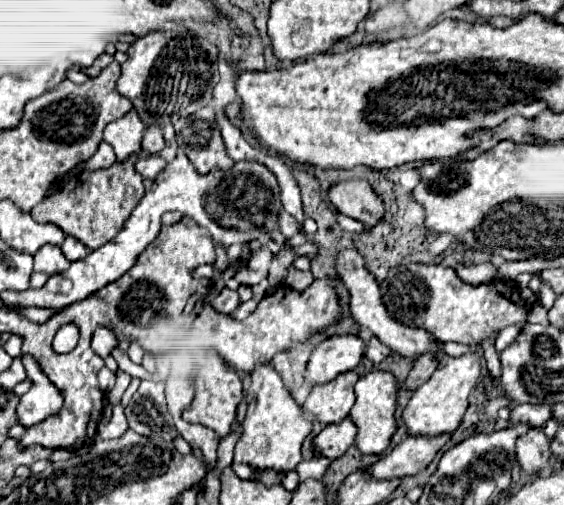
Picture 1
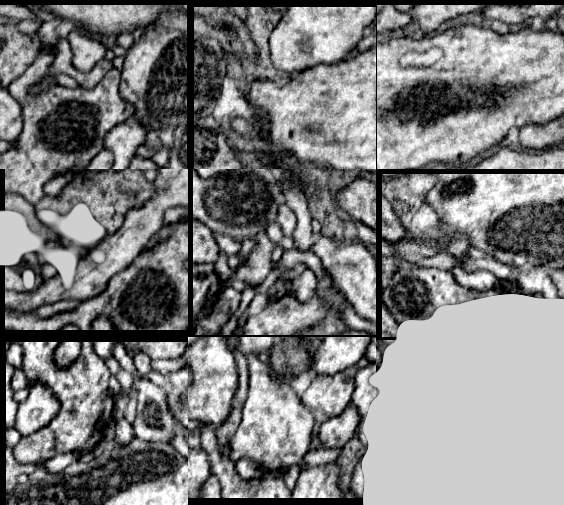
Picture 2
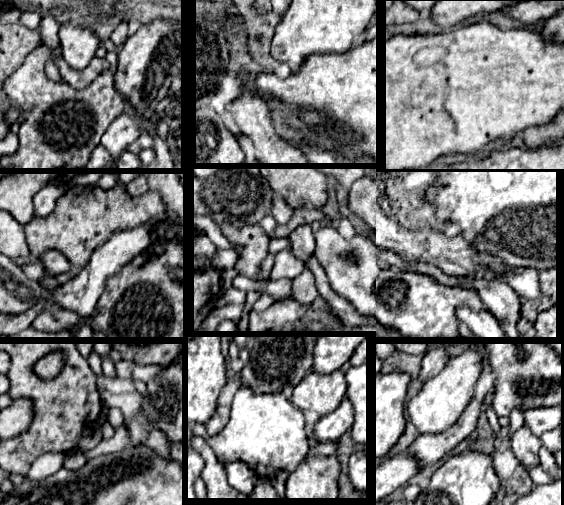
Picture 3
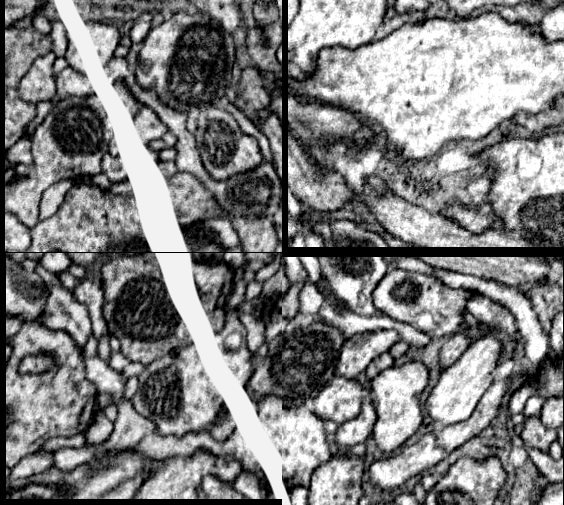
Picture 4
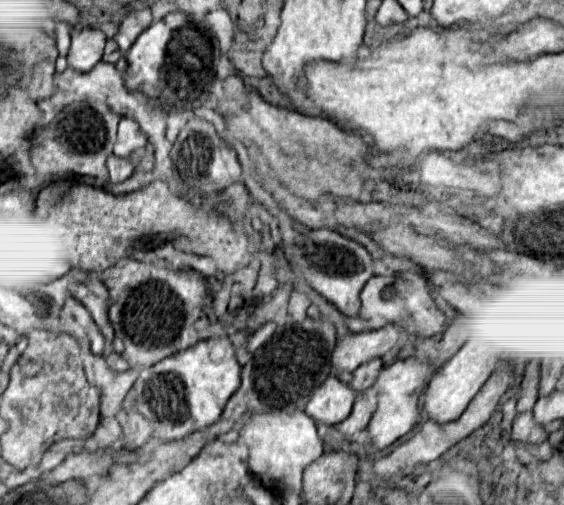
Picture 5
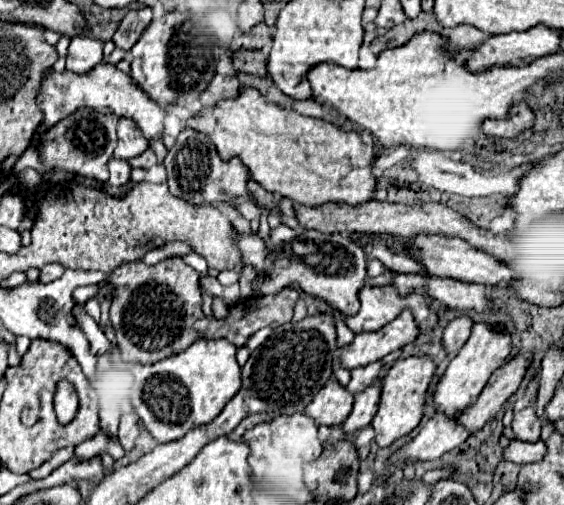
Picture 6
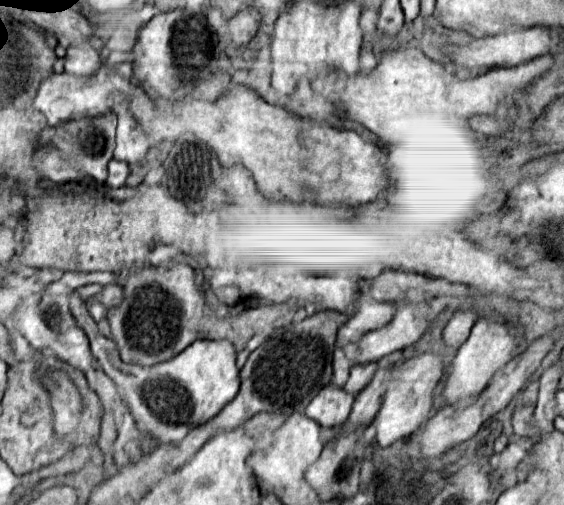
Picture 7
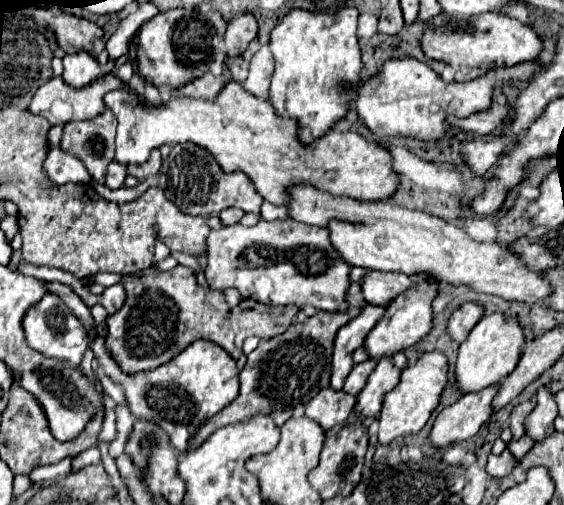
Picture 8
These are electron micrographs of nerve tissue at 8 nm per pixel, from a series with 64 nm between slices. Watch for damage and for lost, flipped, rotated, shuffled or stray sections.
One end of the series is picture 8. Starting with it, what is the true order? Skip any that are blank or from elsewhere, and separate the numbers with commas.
8, 7, 6, 5, 4, 3, 2, 1

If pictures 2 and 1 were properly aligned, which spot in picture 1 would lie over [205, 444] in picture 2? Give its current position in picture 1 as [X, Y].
[205, 451]

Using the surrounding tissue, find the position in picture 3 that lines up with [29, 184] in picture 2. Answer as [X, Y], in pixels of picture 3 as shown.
[19, 197]

